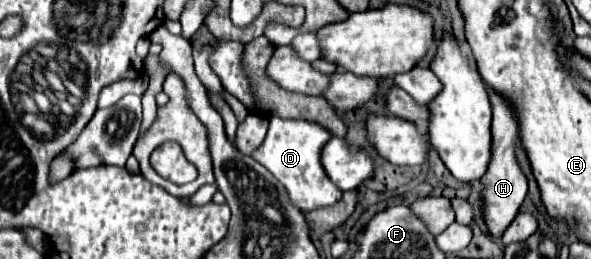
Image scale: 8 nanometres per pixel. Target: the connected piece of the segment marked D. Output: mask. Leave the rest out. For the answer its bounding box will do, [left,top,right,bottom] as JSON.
[252,118,343,212]

